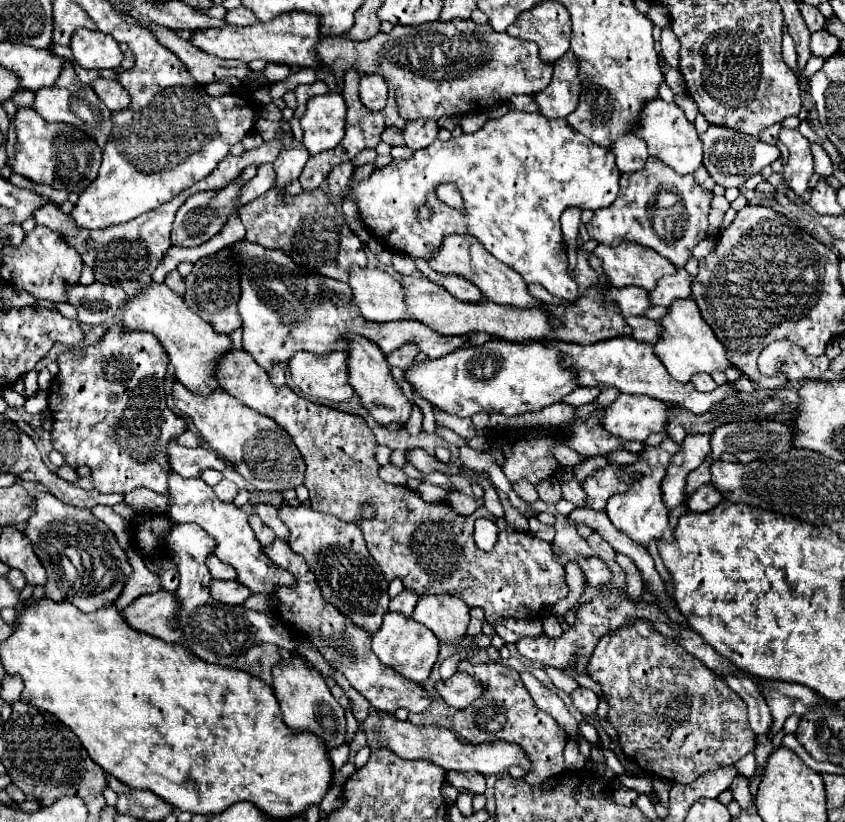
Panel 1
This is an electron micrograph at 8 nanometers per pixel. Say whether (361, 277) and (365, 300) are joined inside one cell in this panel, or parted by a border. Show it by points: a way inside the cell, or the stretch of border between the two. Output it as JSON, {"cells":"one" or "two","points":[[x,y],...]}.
{"cells":"one","points":[[363,289]]}

